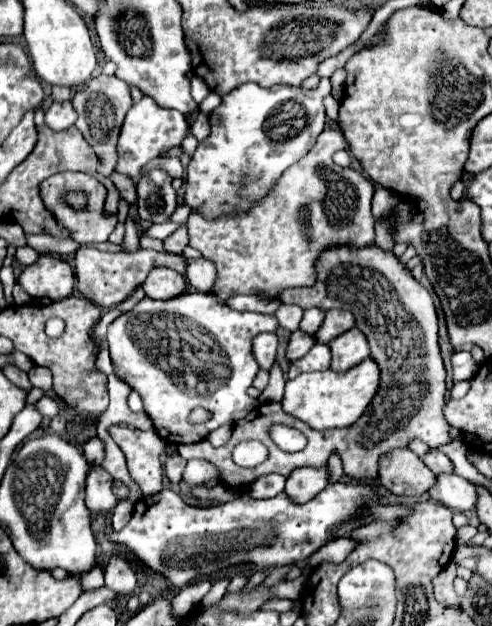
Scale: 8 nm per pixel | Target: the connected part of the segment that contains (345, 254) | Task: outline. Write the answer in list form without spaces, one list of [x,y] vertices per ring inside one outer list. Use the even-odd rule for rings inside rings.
[[[374,244],[364,246],[364,250],[352,250],[350,246],[336,246],[324,250],[322,258],[318,258],[318,282],[314,284],[314,288],[284,290],[280,294],[280,302],[296,304],[302,310],[342,308],[354,314],[356,328],[366,336],[370,344],[370,356],[380,368],[380,386],[370,406],[366,408],[362,418],[358,418],[358,422],[354,422],[352,426],[342,430],[318,432],[310,430],[310,426],[298,422],[296,418],[290,418],[288,414],[282,414],[280,404],[268,402],[266,412],[254,410],[242,422],[236,422],[236,426],[250,426],[250,438],[258,438],[268,446],[270,458],[262,466],[240,468],[234,464],[232,448],[240,440],[240,434],[234,432],[232,438],[220,448],[214,448],[208,440],[178,446],[180,456],[176,454],[167,456],[166,459],[165,474],[168,479],[178,479],[178,482],[181,482],[186,460],[202,458],[218,469],[220,480],[228,488],[244,488],[266,474],[282,474],[288,478],[296,468],[322,468],[326,466],[332,454],[338,454],[344,466],[344,474],[350,480],[362,482],[378,478],[380,456],[388,454],[394,448],[406,448],[412,440],[420,440],[430,448],[438,448],[450,442],[450,424],[442,414],[442,408],[446,404],[446,370],[438,348],[436,308],[428,290],[410,276],[406,266],[392,252],[378,250],[378,246]],[[274,424],[286,424],[300,430],[308,438],[306,448],[302,452],[292,454],[280,450],[268,434],[270,426]]]

